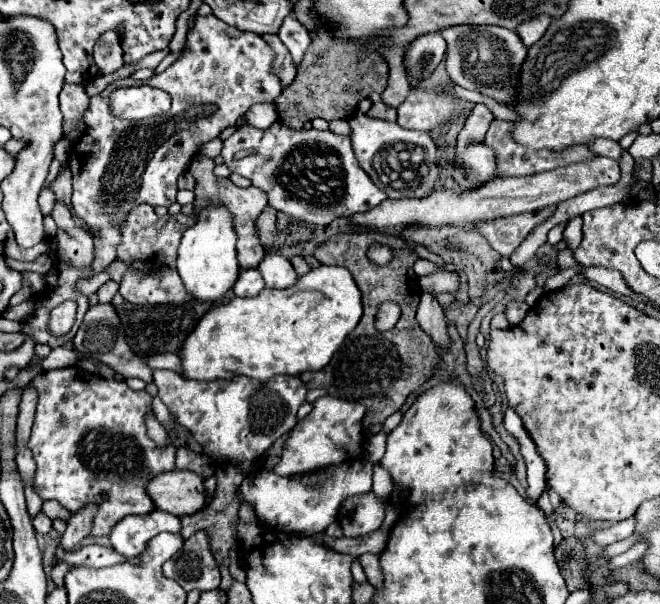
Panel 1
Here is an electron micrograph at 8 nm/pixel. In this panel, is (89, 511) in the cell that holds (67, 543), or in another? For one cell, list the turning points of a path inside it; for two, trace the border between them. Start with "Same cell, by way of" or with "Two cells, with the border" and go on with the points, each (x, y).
Same cell, by way of (81, 533)

